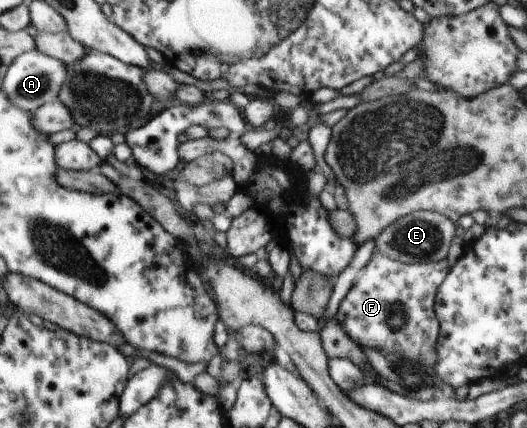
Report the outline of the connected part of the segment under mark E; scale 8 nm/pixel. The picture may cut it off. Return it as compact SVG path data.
M416 210L400 216L376 235L376 245L387 258L407 263L437 262L446 259L448 246L454 237L454 223L444 215L426 210Z

